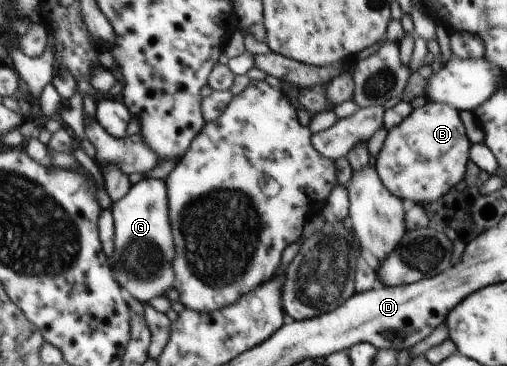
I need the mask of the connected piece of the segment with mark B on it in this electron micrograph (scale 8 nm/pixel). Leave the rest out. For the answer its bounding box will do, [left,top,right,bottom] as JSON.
[375,101,471,204]

